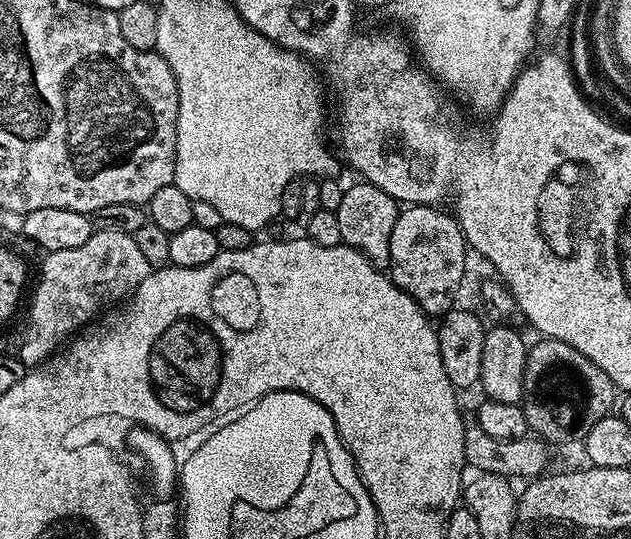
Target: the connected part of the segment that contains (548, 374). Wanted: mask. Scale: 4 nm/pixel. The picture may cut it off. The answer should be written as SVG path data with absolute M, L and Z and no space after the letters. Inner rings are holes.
M541 337L538 340L527 350L521 398L530 432L549 445L584 440L585 434L614 410L615 388L611 377L595 361L583 357L579 349L558 339Z

